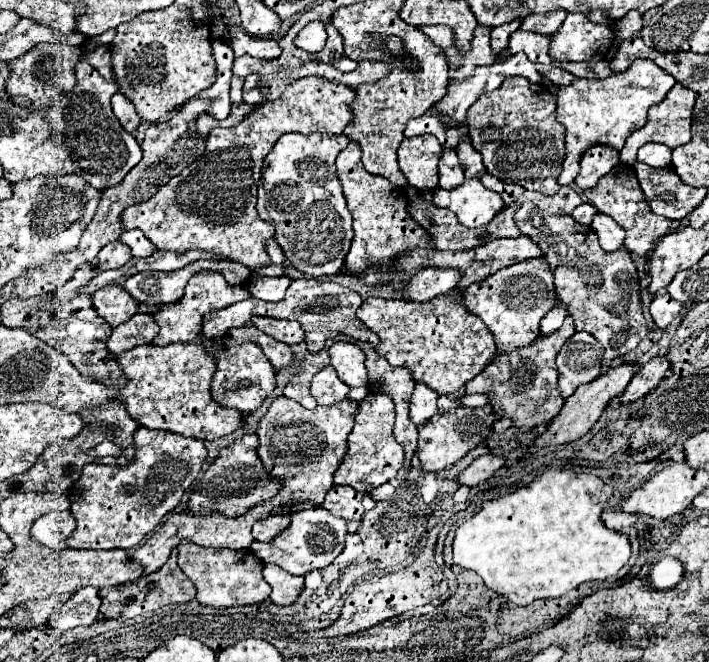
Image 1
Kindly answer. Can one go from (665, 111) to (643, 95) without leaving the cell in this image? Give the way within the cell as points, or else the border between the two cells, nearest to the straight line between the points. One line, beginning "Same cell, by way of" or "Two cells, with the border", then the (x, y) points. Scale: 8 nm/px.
Two cells, with the border (620, 151), (625, 146), (627, 137), (647, 122), (649, 109), (653, 105), (664, 101), (665, 95), (675, 86), (676, 82)

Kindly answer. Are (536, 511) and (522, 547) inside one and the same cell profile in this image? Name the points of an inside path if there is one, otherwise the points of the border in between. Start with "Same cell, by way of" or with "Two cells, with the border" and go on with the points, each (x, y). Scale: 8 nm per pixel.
Same cell, by way of (528, 529)

